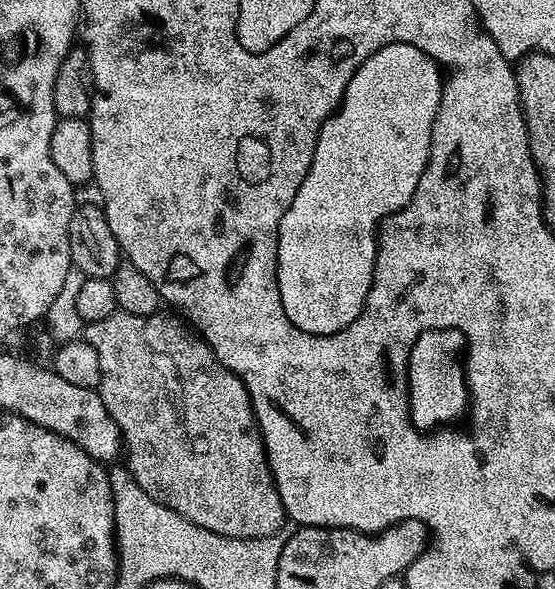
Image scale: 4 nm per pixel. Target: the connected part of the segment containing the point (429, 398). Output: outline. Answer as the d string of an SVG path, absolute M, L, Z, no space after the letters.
M429 328L413 340L410 361L406 371L406 391L410 393L410 421L419 432L450 426L453 420L467 415L470 392L466 389L464 349L466 339L455 328Z

